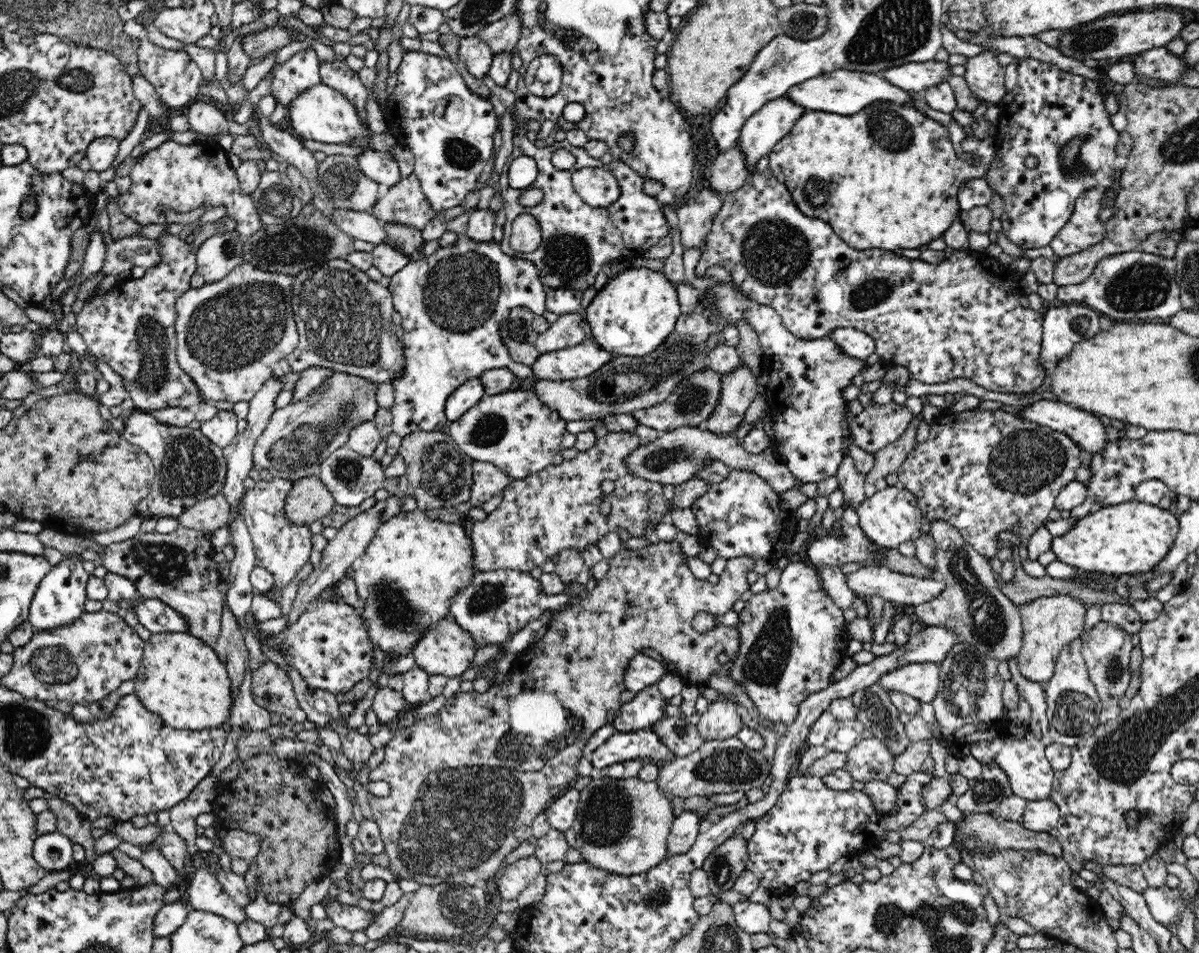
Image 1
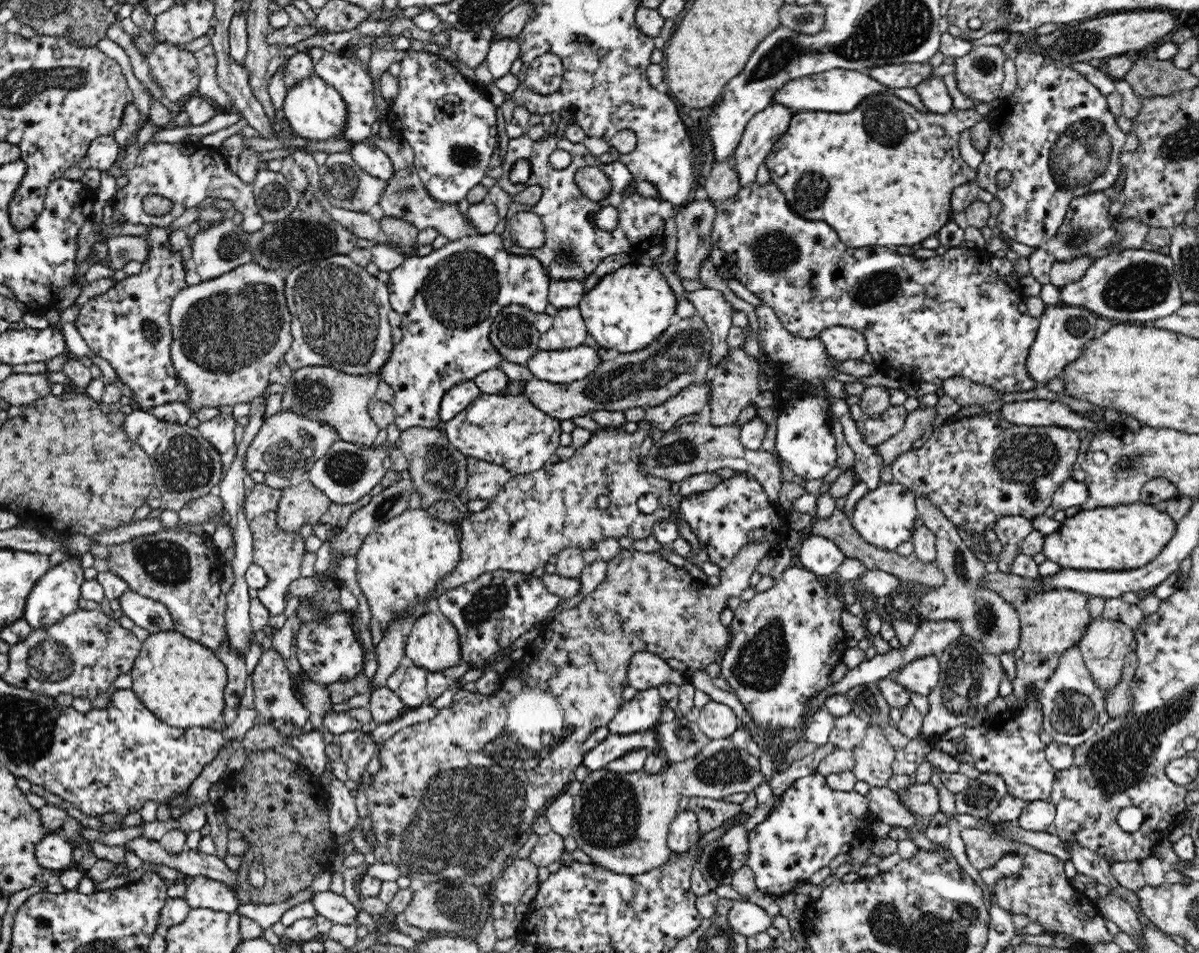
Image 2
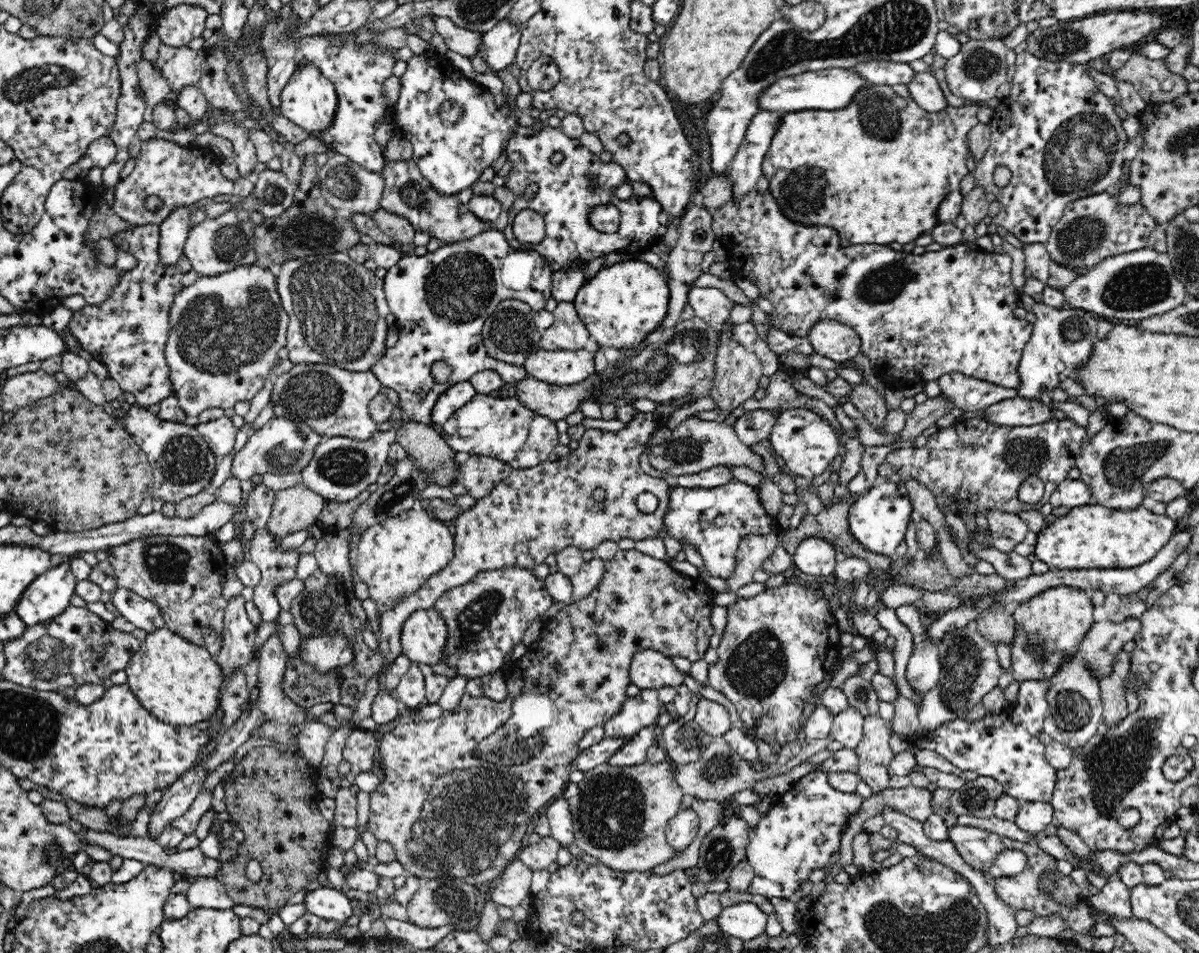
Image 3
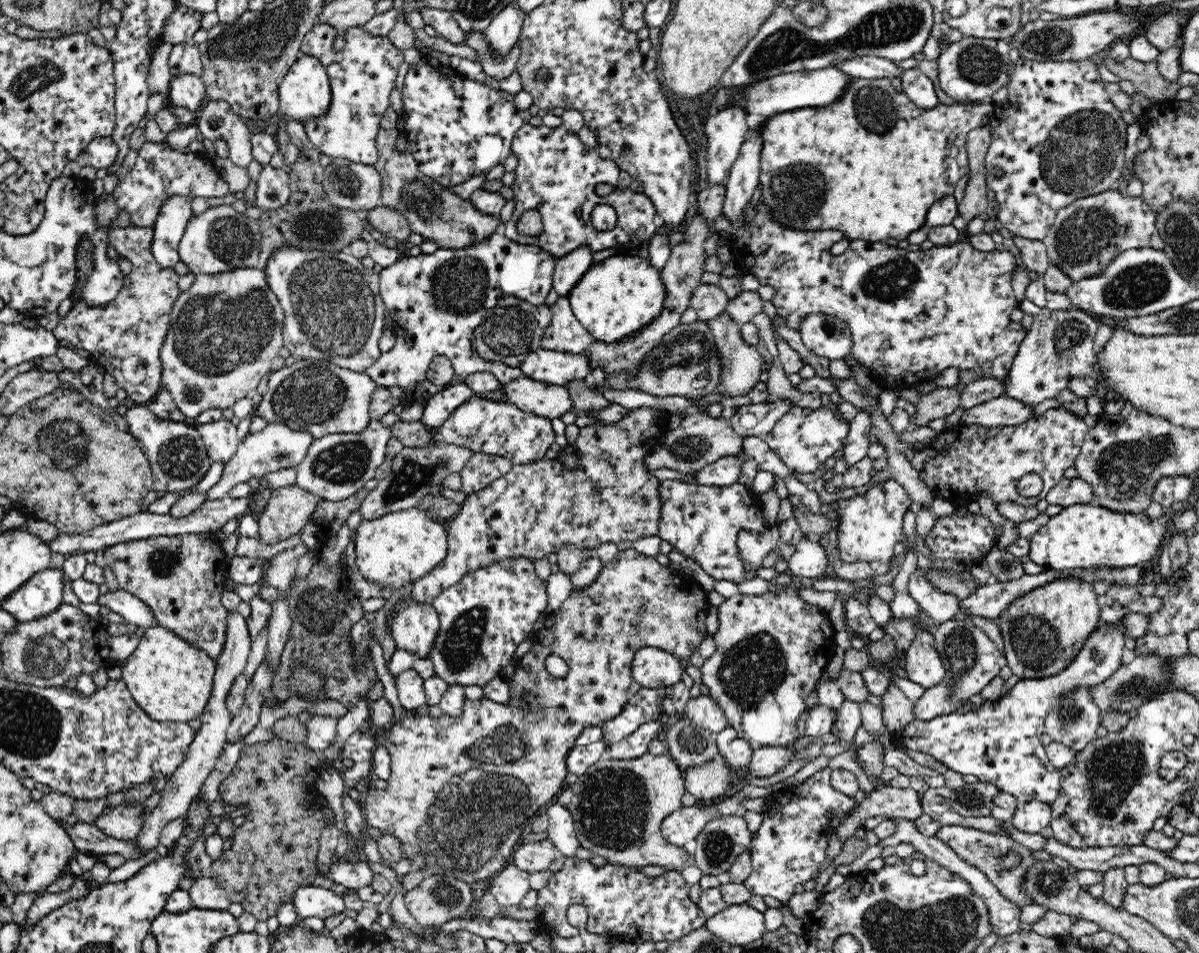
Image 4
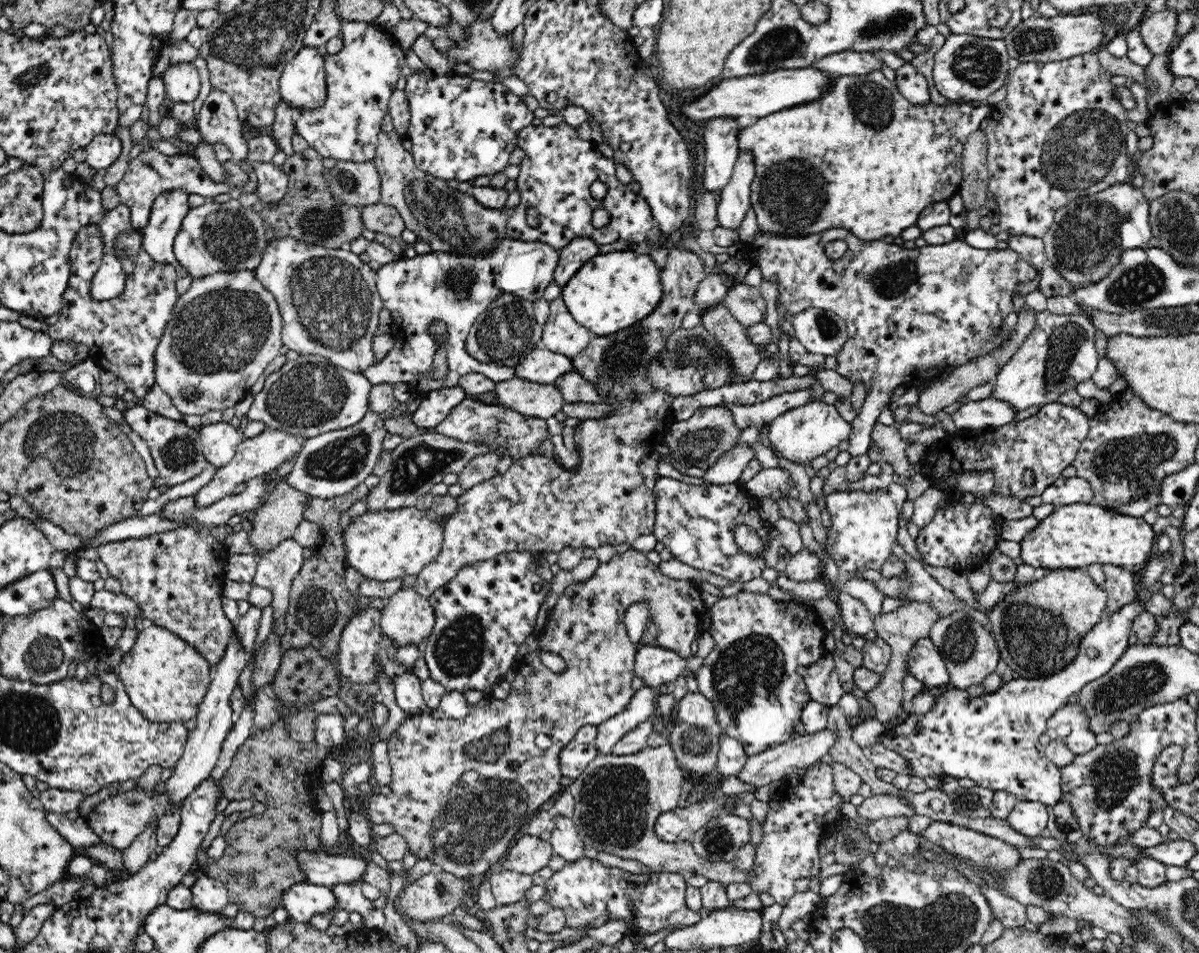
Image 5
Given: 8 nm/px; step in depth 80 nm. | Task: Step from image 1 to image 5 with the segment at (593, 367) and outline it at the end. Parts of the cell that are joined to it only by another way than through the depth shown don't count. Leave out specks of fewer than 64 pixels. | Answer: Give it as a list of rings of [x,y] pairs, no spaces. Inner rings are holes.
[[[543,347],[529,351],[514,370],[516,378],[539,384],[553,384],[566,372],[575,371],[573,360]]]

